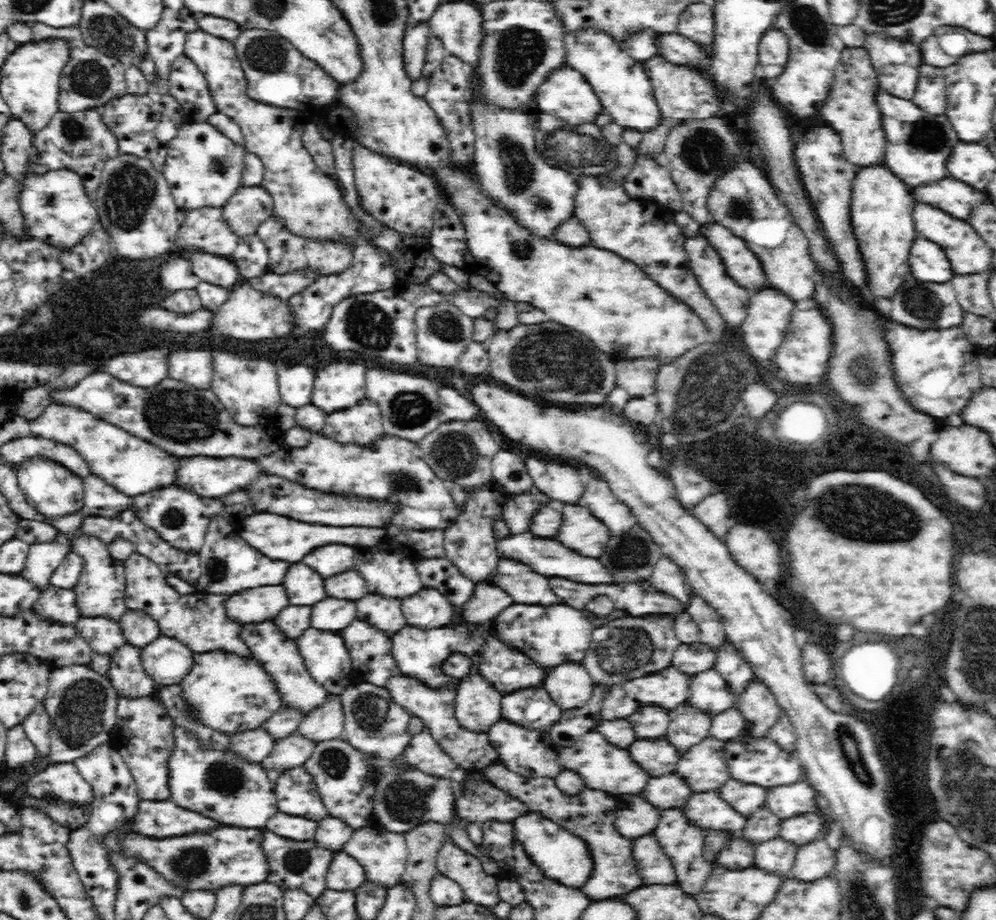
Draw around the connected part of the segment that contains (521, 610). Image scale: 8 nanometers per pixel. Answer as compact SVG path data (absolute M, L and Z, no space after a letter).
M512 604L494 620L494 628L504 642L526 650L526 654L542 667L560 666L564 662L581 662L592 642L594 624L584 616L584 612L554 604L554 606L536 606L536 604Z

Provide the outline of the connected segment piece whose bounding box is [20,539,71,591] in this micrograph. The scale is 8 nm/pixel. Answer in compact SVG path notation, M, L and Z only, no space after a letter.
M57 539L50 542L36 542L29 545L24 568L21 574L29 579L30 582L36 582L41 590L50 585L50 576L64 557L71 552L70 545L67 542L60 542Z

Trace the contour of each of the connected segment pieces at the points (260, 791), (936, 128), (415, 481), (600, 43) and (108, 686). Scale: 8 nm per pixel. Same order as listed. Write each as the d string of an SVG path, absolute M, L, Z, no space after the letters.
M177 727L174 730L176 738L176 750L170 758L170 793L171 798L178 806L188 810L196 810L208 818L216 818L218 822L230 827L240 828L264 828L270 817L279 812L277 796L274 793L276 784L268 780L264 763L246 759L246 755L240 755L236 751L221 750L210 747L210 744L202 743L202 739L194 735L190 728Z
M886 90L878 92L878 106L882 106L882 126L886 130L886 166L894 171L910 188L933 184L950 176L948 160L959 136L945 115L928 114L911 99L898 98Z
M313 432L306 448L294 450L290 448L290 452L282 450L258 458L258 462L262 462L262 466L266 466L270 474L284 476L294 482L306 482L306 486L314 490L330 490L334 494L358 494L360 498L394 498L397 502L402 502L402 510L398 509L398 518L394 518L394 526L406 526L414 530L429 530L428 528L444 530L448 524L456 520L457 504L448 490L448 483L437 477L433 467L425 461L425 452L420 448L418 442L414 444L405 438L388 434L380 435L376 442L358 446L358 443L338 442L329 435Z
M576 30L569 32L569 36L565 38L565 47L565 64L585 75L585 79L593 86L601 100L604 112L608 113L616 124L626 129L636 129L640 133L661 125L662 113L649 76L642 62L628 56L620 43L596 30Z
M81 663L68 664L68 666L53 667L49 674L48 692L43 700L46 705L46 713L50 715L50 737L51 750L50 756L53 756L54 764L73 763L74 760L88 755L94 748L109 744L117 728L117 711L119 692L113 685L110 673L107 671L102 674L93 667Z

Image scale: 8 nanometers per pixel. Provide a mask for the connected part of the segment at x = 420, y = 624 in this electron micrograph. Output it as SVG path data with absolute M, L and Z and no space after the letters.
M428 587L404 597L401 609L408 625L422 629L450 626L460 612L438 590Z

